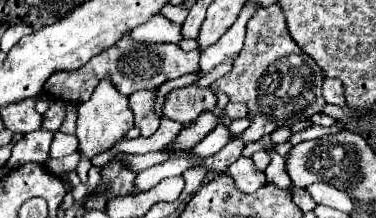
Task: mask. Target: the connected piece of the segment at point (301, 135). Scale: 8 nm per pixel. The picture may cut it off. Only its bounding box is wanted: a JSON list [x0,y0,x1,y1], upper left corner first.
[289,126,341,144]

